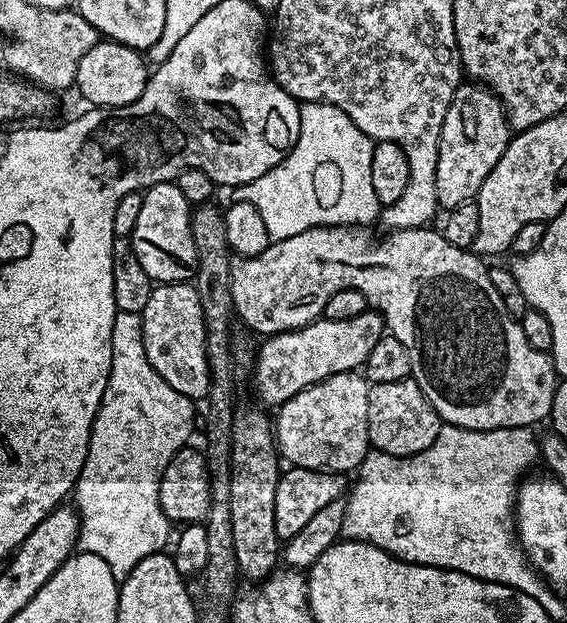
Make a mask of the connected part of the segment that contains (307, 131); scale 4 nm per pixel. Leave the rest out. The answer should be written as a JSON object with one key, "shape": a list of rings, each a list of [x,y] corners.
{"shape":[[[306,102],[301,106],[301,119],[299,120],[299,136],[295,140],[295,144],[289,149],[285,159],[275,168],[271,168],[271,172],[267,172],[263,176],[259,176],[259,180],[251,180],[242,186],[232,187],[231,198],[235,202],[246,202],[247,204],[255,204],[255,208],[259,208],[259,216],[263,216],[263,224],[267,224],[267,232],[270,239],[286,238],[287,236],[299,236],[299,232],[307,232],[307,228],[315,228],[316,226],[364,226],[368,227],[369,222],[376,223],[383,209],[381,201],[375,196],[375,188],[371,188],[371,156],[373,155],[373,147],[375,143],[363,132],[359,132],[359,128],[355,128],[355,120],[351,120],[351,116],[344,114],[339,108],[335,108],[326,102]]]}

